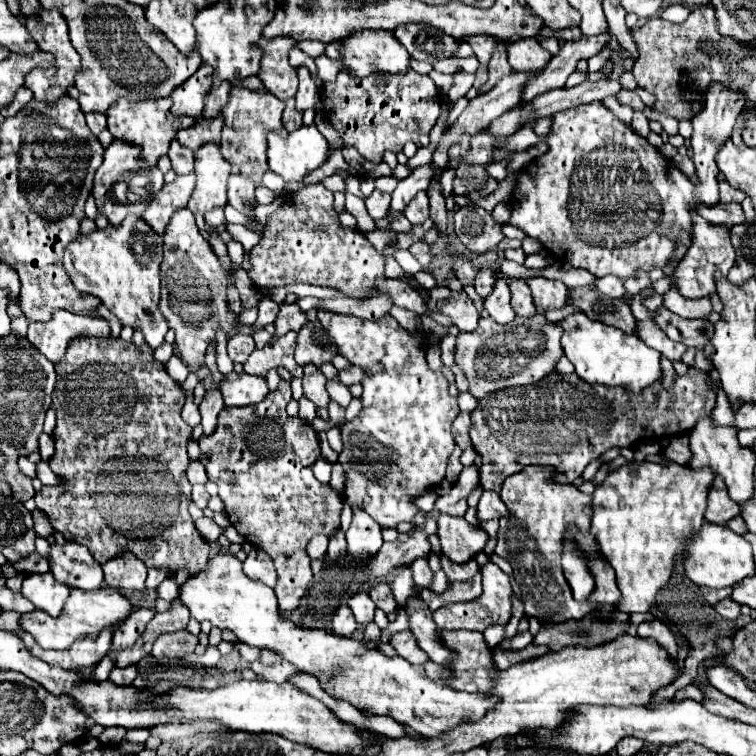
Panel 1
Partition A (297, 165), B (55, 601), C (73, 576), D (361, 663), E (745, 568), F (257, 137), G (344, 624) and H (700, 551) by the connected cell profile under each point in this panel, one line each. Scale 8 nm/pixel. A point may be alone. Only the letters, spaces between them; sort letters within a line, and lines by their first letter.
A
B
C
D
E H
F
G

